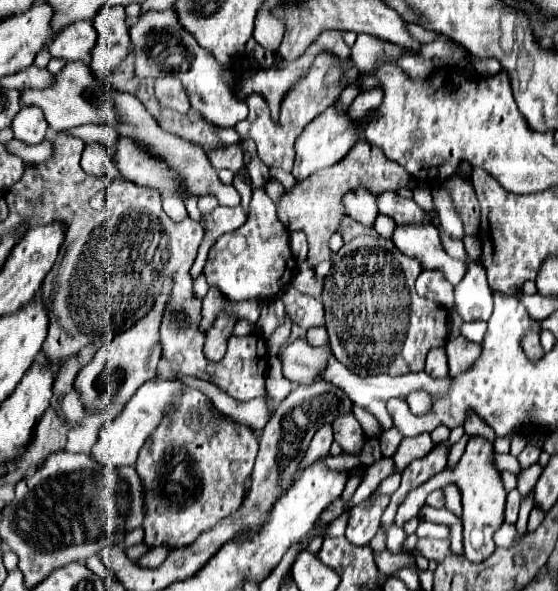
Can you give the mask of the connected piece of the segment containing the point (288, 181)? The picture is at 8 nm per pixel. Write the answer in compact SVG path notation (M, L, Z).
M272 168L270 169L269 174L271 179L280 181L283 184L284 188L287 190L292 188L297 183L297 180L295 180L292 173L282 171L282 169L274 170L274 168Z

